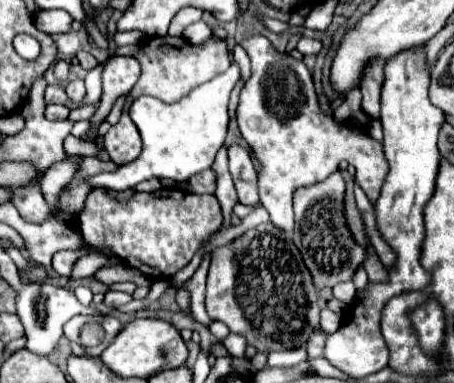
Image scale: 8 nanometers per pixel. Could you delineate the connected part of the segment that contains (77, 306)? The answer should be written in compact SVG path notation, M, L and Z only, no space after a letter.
M38 286L38 288L16 288L16 292L18 292L18 298L16 298L18 316L20 316L24 330L26 330L26 336L28 336L26 348L34 354L40 354L40 356L46 356L54 350L54 346L58 344L58 340L62 336L64 324L72 316L76 316L76 314L101 315L91 305L83 306L80 304L74 296L74 290L56 288L56 286Z

